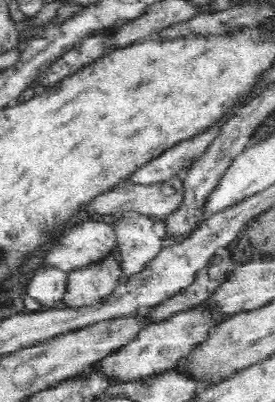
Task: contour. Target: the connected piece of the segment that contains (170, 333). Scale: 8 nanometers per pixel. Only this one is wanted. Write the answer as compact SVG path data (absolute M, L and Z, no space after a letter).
M198 306L185 312L178 312L171 318L167 318L165 322L147 325L141 332L137 332L133 342L121 346L117 352L105 356L103 360L99 360L75 378L90 379L92 375L99 375L109 385L114 385L115 383L141 382L151 376L174 370L176 365L207 337L207 332L213 328L213 325L223 319L227 319L227 316L205 312Z

